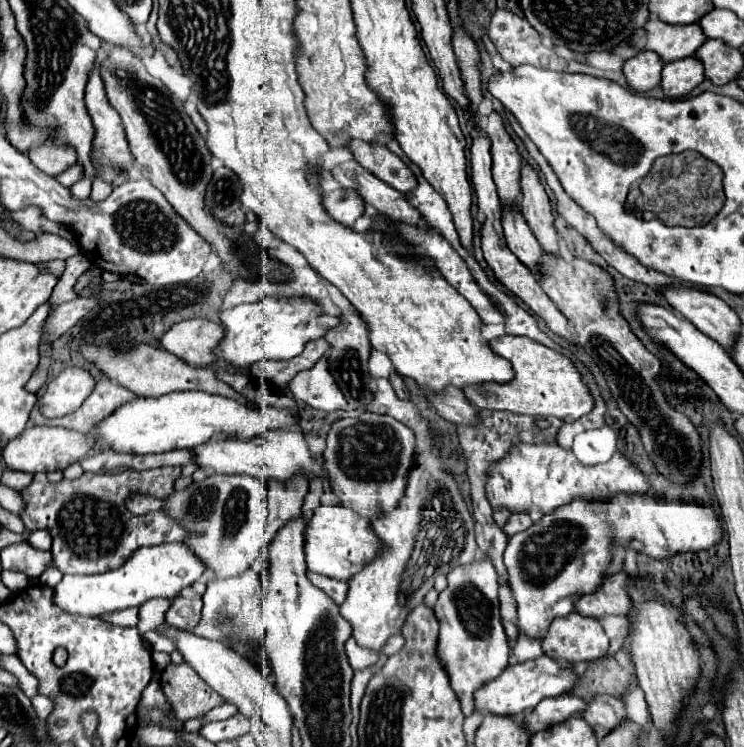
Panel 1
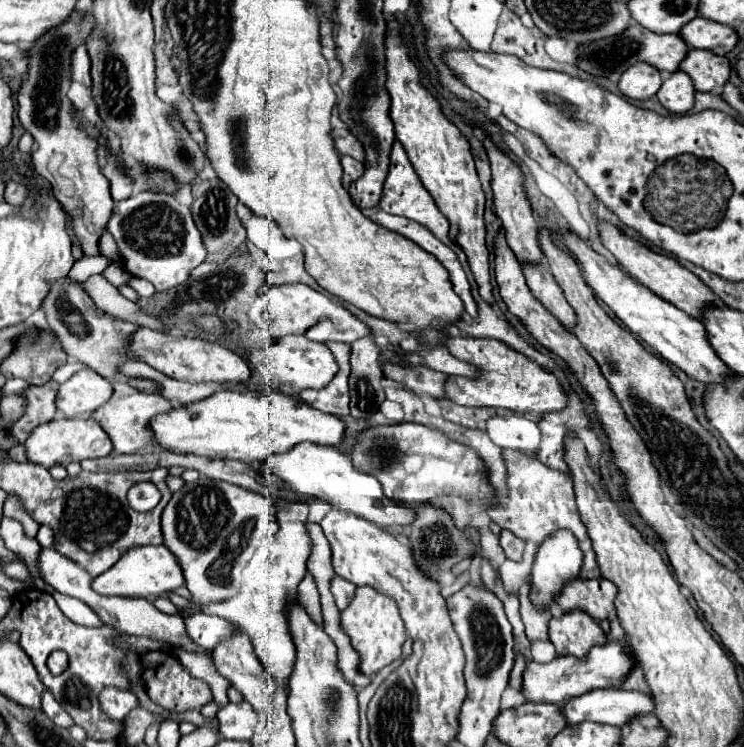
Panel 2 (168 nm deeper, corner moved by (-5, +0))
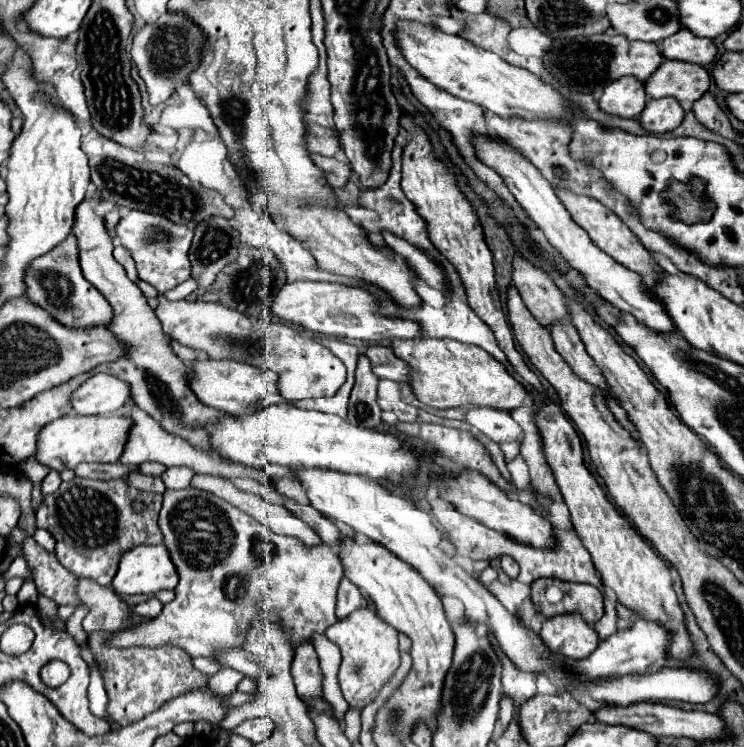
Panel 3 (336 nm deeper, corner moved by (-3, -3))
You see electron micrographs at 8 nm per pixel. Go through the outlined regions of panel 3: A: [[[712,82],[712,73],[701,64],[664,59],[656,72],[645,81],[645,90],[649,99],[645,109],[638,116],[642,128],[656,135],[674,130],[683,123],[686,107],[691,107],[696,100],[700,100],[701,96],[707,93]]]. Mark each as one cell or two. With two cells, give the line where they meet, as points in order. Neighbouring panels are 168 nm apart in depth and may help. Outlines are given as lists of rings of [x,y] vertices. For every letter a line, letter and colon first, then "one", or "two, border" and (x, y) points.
A: two, border (649, 98), (670, 95), (686, 106)

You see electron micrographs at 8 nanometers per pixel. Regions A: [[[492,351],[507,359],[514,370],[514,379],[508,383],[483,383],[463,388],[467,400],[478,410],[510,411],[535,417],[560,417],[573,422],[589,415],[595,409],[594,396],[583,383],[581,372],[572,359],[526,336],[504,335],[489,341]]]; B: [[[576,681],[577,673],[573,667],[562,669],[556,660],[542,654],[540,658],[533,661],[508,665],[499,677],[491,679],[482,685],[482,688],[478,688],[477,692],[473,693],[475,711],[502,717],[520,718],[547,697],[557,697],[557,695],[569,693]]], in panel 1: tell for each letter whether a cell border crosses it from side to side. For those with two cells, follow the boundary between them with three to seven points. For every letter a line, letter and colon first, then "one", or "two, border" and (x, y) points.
A: one
B: one

